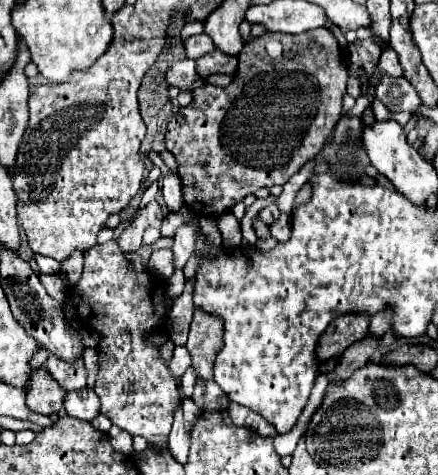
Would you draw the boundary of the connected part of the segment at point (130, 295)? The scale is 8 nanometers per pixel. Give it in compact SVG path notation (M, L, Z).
M108 241L104 245L96 245L90 251L84 253L84 273L80 281L72 287L72 295L76 297L76 309L78 317L84 327L94 329L102 335L102 341L98 345L98 379L94 385L95 393L100 397L100 413L106 415L116 427L128 431L130 435L144 437L154 447L164 447L168 443L168 433L172 429L172 415L178 407L178 385L174 377L168 371L166 361L160 357L158 349L144 341L146 335L156 331L160 325L164 325L168 317L166 299L162 295L162 285L152 279L150 273L136 273L132 269L132 263L124 257L118 243Z

